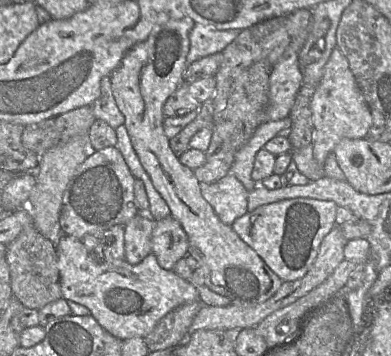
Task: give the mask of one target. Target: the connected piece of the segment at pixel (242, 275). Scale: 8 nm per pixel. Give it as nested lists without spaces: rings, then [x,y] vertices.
[[[191,18],[170,19],[156,26],[146,40],[133,46],[126,52],[119,66],[111,73],[112,92],[119,110],[125,117],[132,146],[147,172],[150,180],[167,203],[171,216],[176,219],[184,229],[188,237],[188,253],[185,256],[188,266],[193,272],[194,281],[197,284],[207,286],[212,291],[227,297],[234,305],[256,305],[263,303],[272,297],[280,288],[283,281],[264,262],[264,260],[246,244],[232,229],[224,224],[212,206],[203,198],[199,181],[193,170],[183,165],[173,153],[169,138],[164,132],[163,108],[167,99],[185,81],[187,69],[187,55],[189,53],[189,33],[195,22]]]

